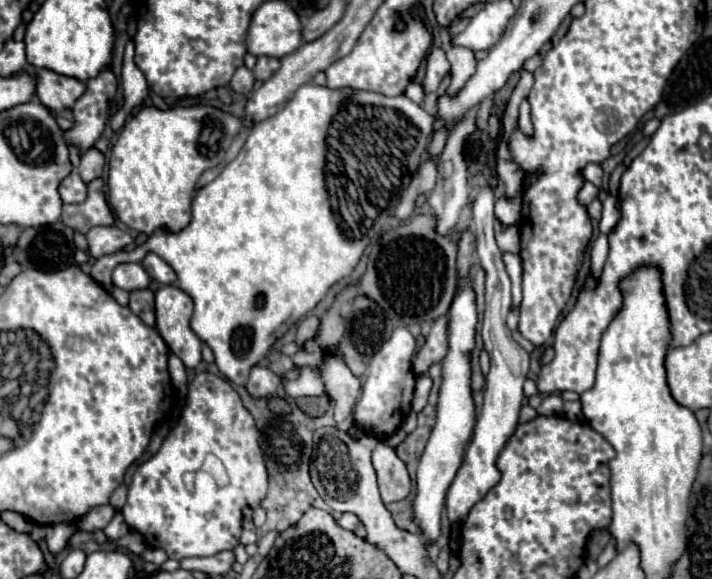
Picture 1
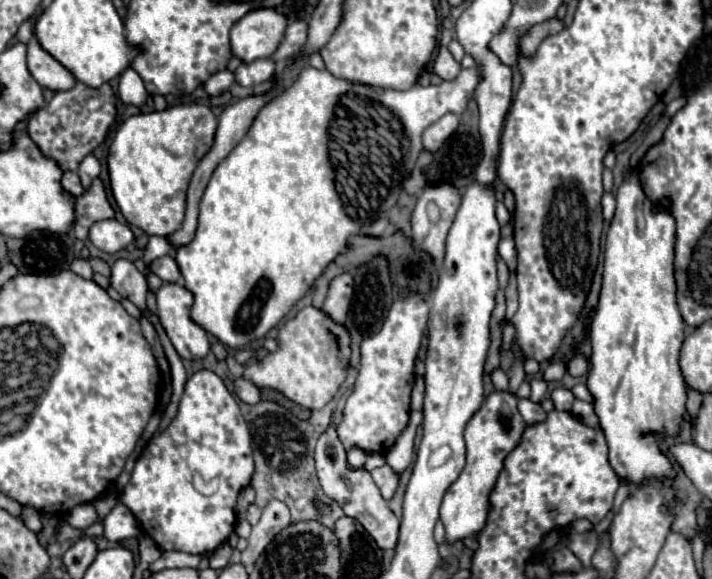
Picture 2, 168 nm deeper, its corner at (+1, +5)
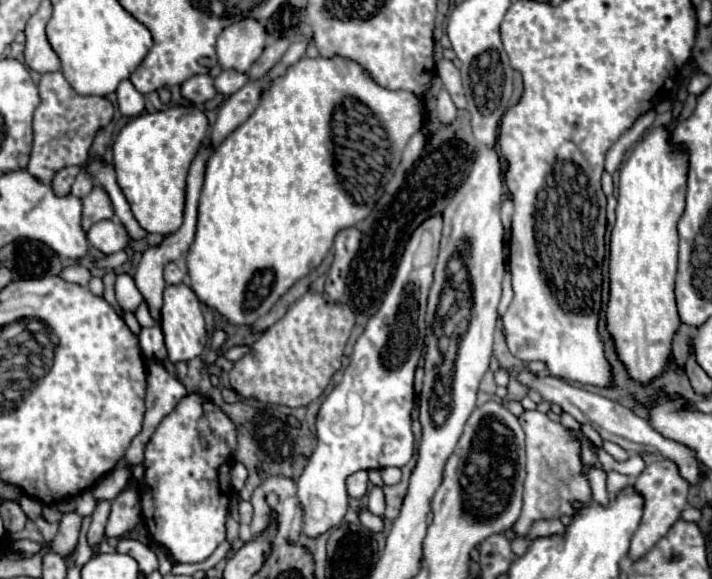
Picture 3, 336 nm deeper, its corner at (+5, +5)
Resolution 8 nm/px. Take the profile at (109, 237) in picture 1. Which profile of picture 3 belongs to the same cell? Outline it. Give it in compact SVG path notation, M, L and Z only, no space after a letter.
M101 220L93 224L87 232L87 238L103 254L113 254L123 250L129 240L125 228L121 224L115 224L113 220Z

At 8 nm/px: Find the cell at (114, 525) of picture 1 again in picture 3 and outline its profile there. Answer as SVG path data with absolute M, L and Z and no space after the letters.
M133 484L125 492L121 492L113 500L113 510L107 522L105 534L109 538L119 538L127 530L135 528L141 520L141 500L139 500L139 484Z

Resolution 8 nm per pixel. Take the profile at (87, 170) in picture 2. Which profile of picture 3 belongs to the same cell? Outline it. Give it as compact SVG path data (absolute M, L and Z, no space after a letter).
M79 172L77 178L75 178L75 182L73 182L71 194L77 196L77 198L85 198L85 194L89 194L91 188L93 188L93 180L85 172Z

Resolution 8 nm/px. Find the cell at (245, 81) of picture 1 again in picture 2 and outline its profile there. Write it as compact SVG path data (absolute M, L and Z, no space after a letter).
M221 70L221 72L213 74L213 76L205 82L205 90L207 90L211 96L217 96L217 94L223 94L225 90L229 90L231 84L233 84L233 72Z

